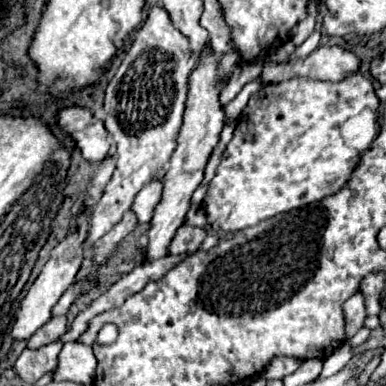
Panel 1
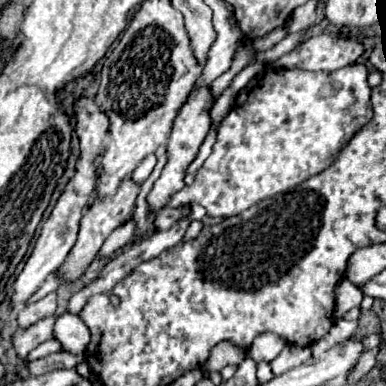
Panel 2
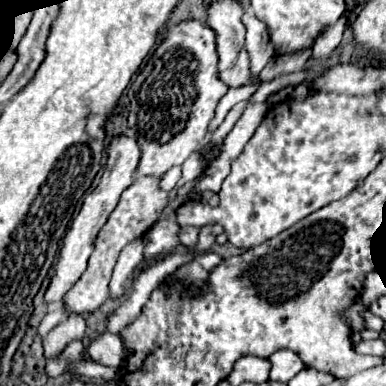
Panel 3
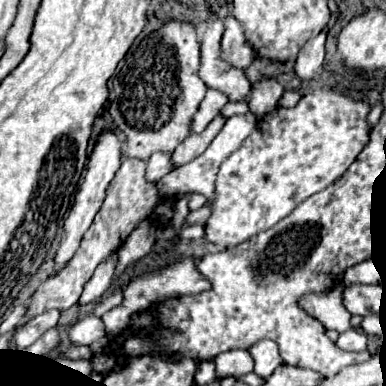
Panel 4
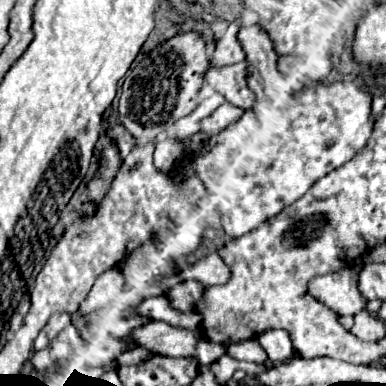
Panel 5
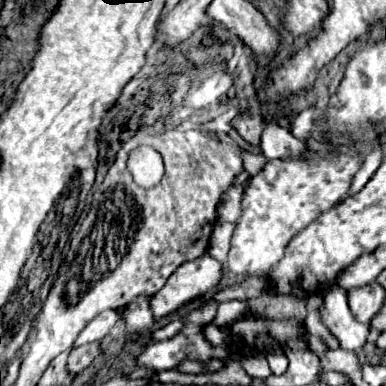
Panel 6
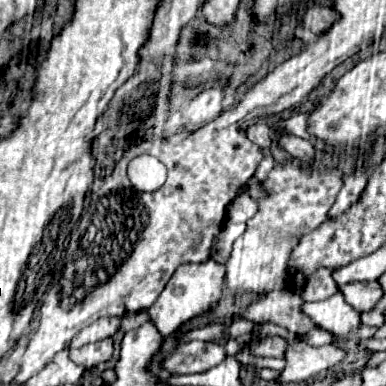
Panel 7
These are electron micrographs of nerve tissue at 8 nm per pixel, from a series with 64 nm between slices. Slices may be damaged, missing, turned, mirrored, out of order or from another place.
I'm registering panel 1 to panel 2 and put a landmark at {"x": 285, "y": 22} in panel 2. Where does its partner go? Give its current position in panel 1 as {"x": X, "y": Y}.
{"x": 286, "y": 42}

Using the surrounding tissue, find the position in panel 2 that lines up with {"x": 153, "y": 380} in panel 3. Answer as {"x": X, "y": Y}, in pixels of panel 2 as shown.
{"x": 125, "y": 359}

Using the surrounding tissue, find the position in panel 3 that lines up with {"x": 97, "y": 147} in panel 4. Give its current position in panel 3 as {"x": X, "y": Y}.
{"x": 115, "y": 159}

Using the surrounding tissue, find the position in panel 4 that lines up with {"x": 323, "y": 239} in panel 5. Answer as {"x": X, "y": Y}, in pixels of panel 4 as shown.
{"x": 307, "y": 256}

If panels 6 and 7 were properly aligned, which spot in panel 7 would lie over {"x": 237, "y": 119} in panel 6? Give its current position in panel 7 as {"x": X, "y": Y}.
{"x": 242, "y": 120}

